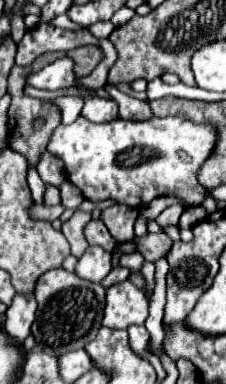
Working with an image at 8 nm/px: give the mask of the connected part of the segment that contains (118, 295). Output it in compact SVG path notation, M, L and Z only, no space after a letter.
M129 279L107 289L107 305L103 325L109 329L127 329L129 325L143 325L147 319L149 301L145 293Z

